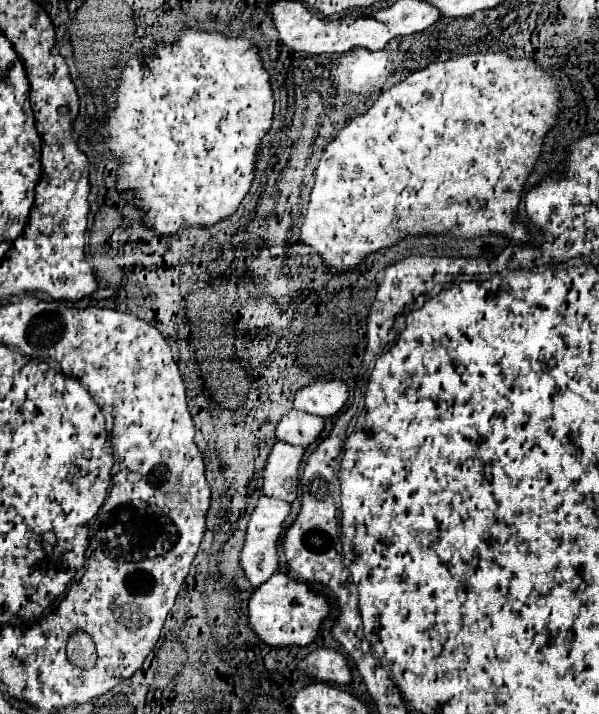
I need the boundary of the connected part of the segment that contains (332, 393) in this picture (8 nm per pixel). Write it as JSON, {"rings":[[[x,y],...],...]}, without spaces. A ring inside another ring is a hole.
{"rings":[[[332,379],[332,381],[314,381],[294,395],[294,409],[318,415],[318,417],[330,417],[336,415],[348,399],[348,387],[346,383]]]}

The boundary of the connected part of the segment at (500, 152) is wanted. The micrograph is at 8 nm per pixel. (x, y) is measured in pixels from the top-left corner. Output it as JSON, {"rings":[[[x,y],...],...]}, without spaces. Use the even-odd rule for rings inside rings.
{"rings":[[[476,53],[476,55],[460,55],[460,57],[448,59],[444,63],[432,63],[422,71],[412,73],[402,83],[384,91],[378,97],[378,101],[364,115],[352,119],[350,125],[340,129],[340,133],[334,137],[334,141],[330,141],[330,145],[326,147],[326,151],[320,159],[320,165],[316,169],[316,183],[310,193],[310,203],[308,203],[306,219],[302,225],[300,241],[310,245],[316,253],[320,253],[328,267],[334,267],[338,271],[356,267],[358,261],[364,259],[366,255],[370,255],[372,251],[390,247],[406,235],[446,233],[448,237],[462,235],[464,239],[470,239],[470,237],[478,237],[478,235],[486,235],[486,233],[502,233],[516,241],[528,241],[528,233],[526,233],[524,225],[512,223],[512,219],[514,219],[516,205],[520,203],[520,193],[526,183],[526,177],[532,173],[536,157],[540,155],[542,137],[552,129],[558,111],[560,111],[560,93],[558,93],[554,81],[528,59],[516,59],[516,57],[508,57],[504,53],[492,53],[492,55]]]}

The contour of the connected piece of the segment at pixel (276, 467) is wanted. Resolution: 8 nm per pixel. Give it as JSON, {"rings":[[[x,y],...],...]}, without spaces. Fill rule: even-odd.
{"rings":[[[278,441],[266,459],[262,493],[282,501],[294,501],[302,455],[304,455],[302,447],[294,447],[284,441]]]}

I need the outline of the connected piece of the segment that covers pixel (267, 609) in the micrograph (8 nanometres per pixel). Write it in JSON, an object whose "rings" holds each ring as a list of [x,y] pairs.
{"rings":[[[274,573],[266,583],[254,589],[248,605],[248,625],[254,635],[270,647],[304,647],[316,639],[320,623],[328,615],[328,609],[328,601],[322,593],[312,591],[306,583],[294,581],[284,573]]]}

